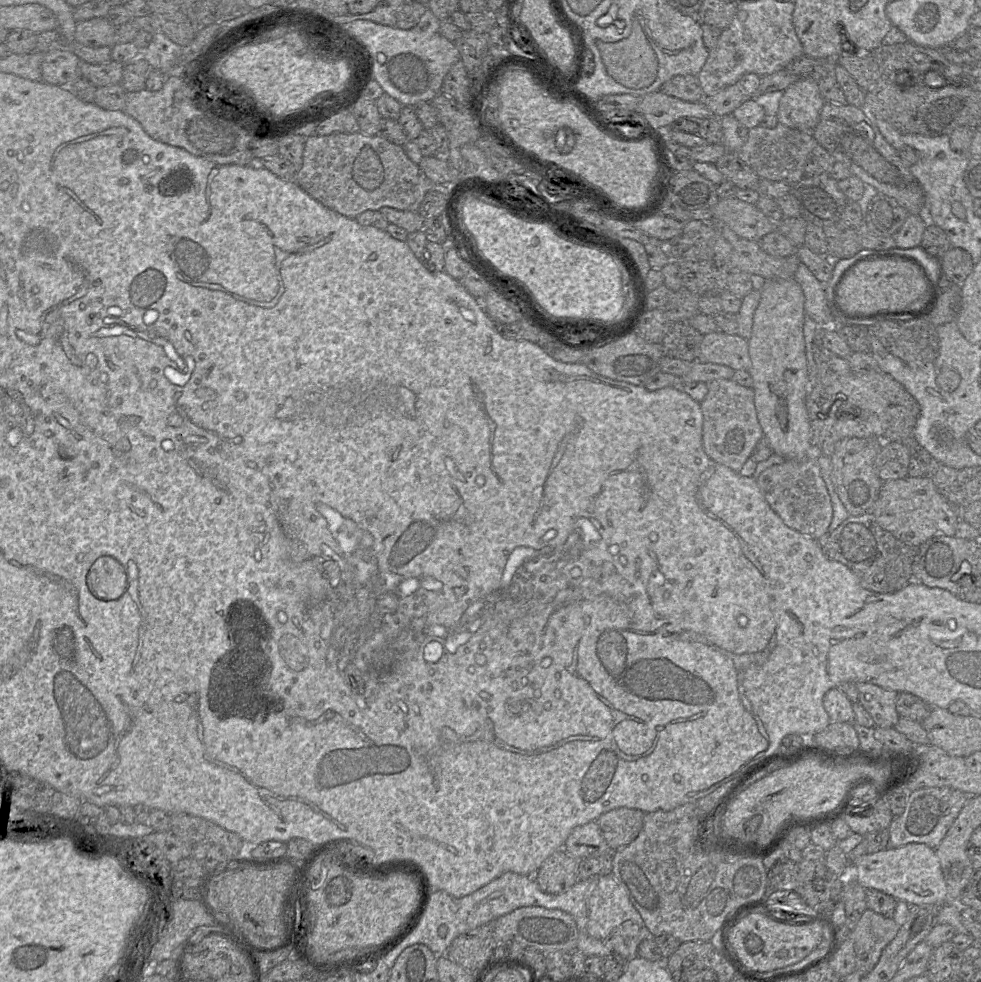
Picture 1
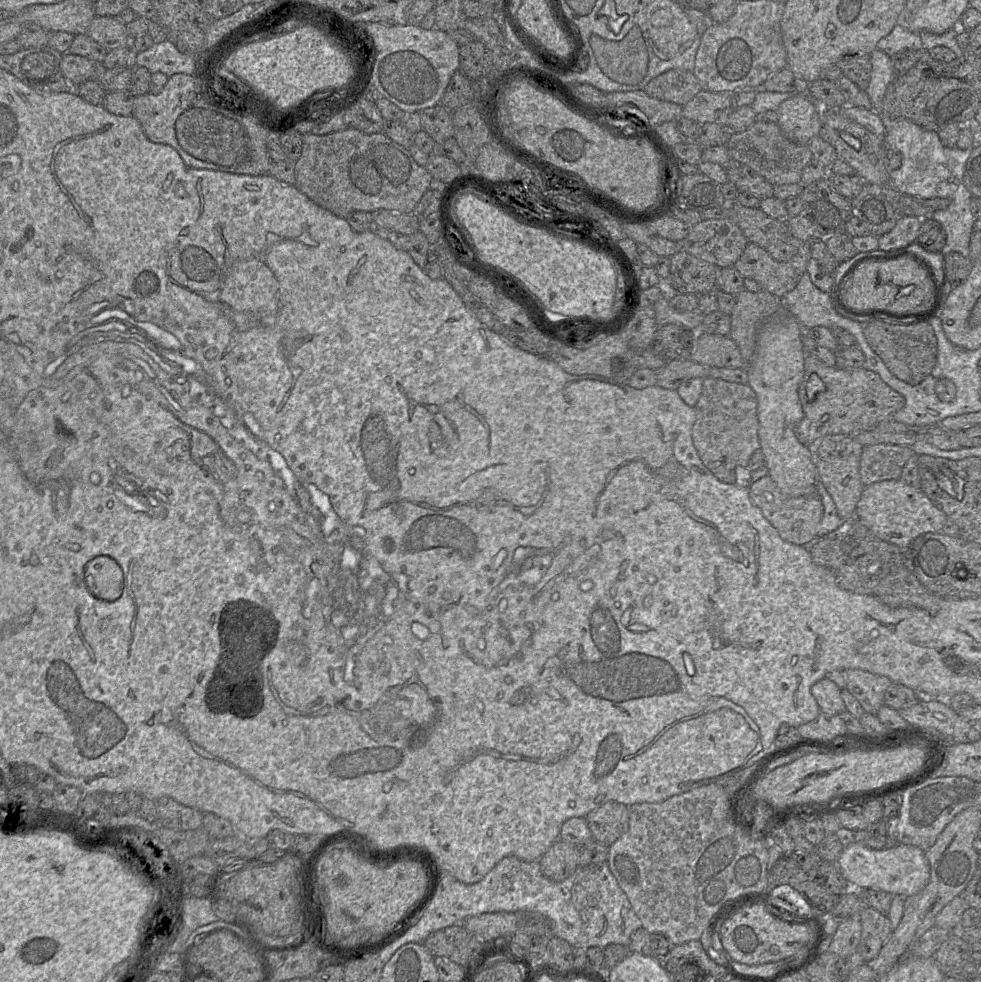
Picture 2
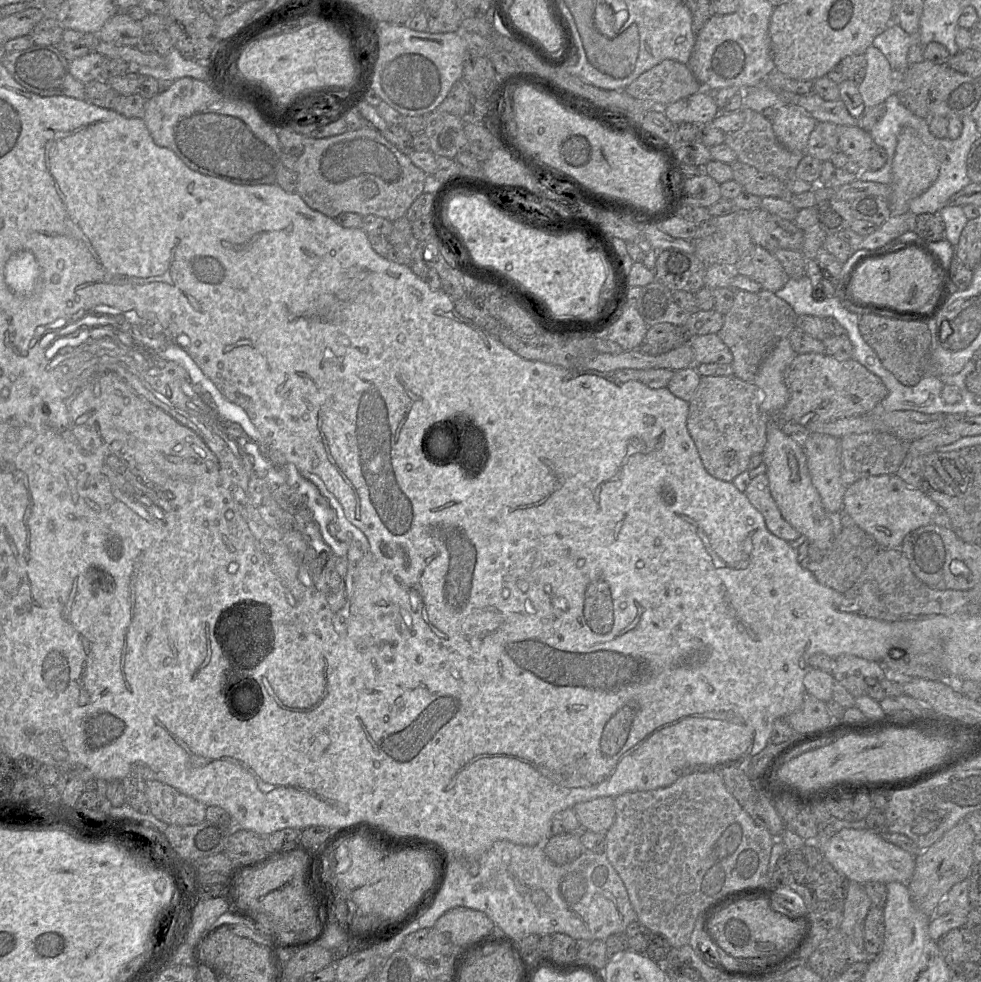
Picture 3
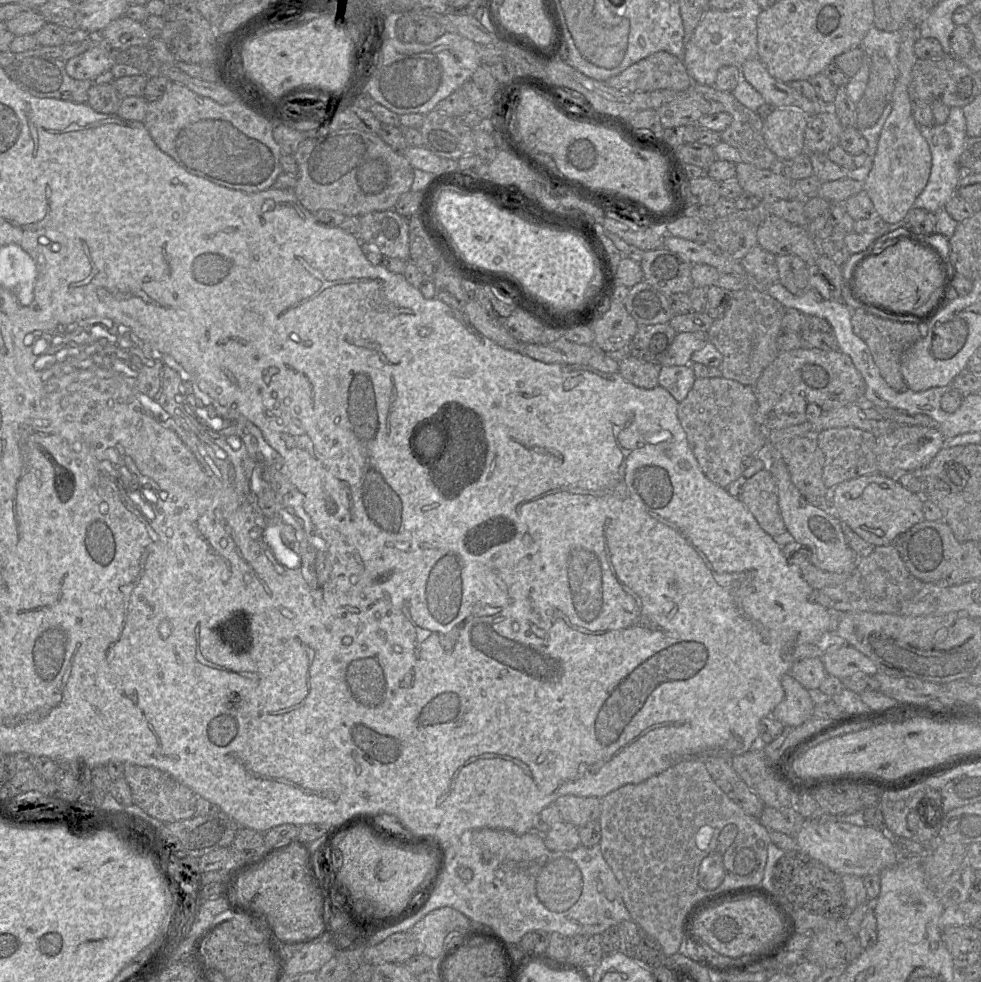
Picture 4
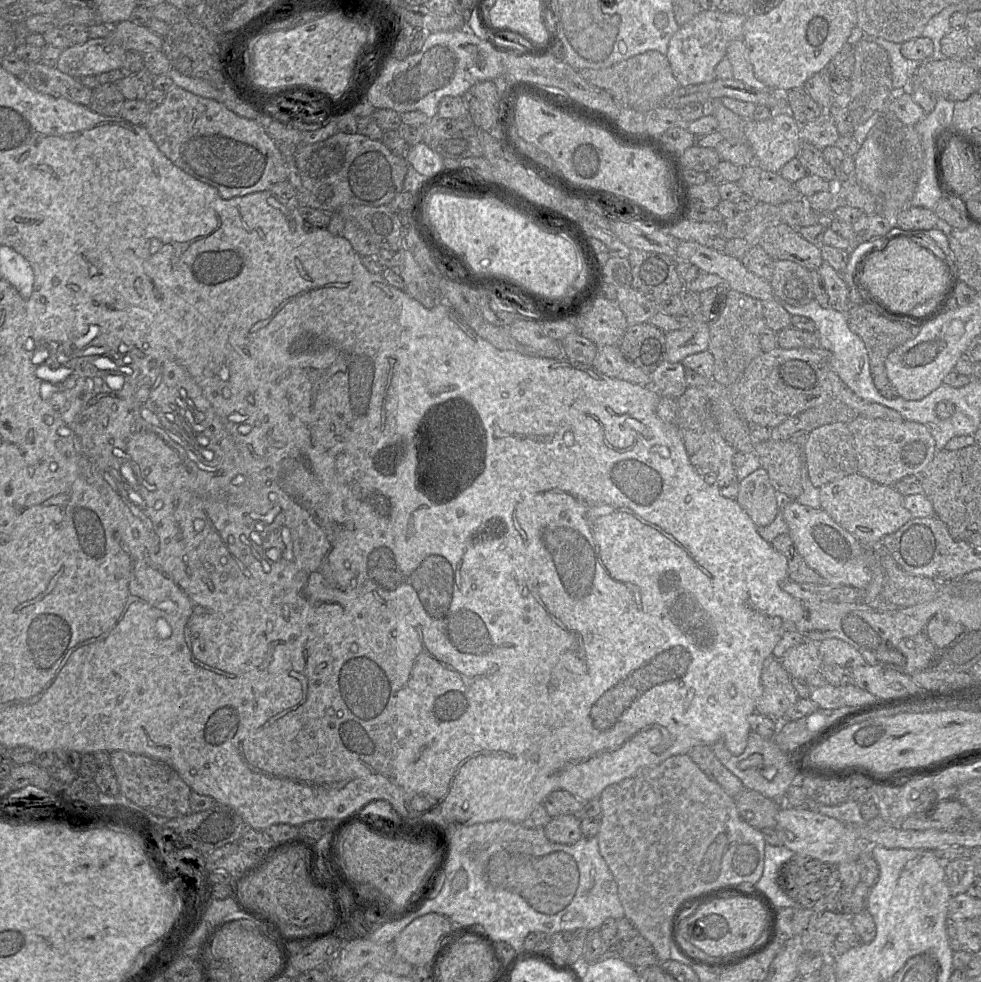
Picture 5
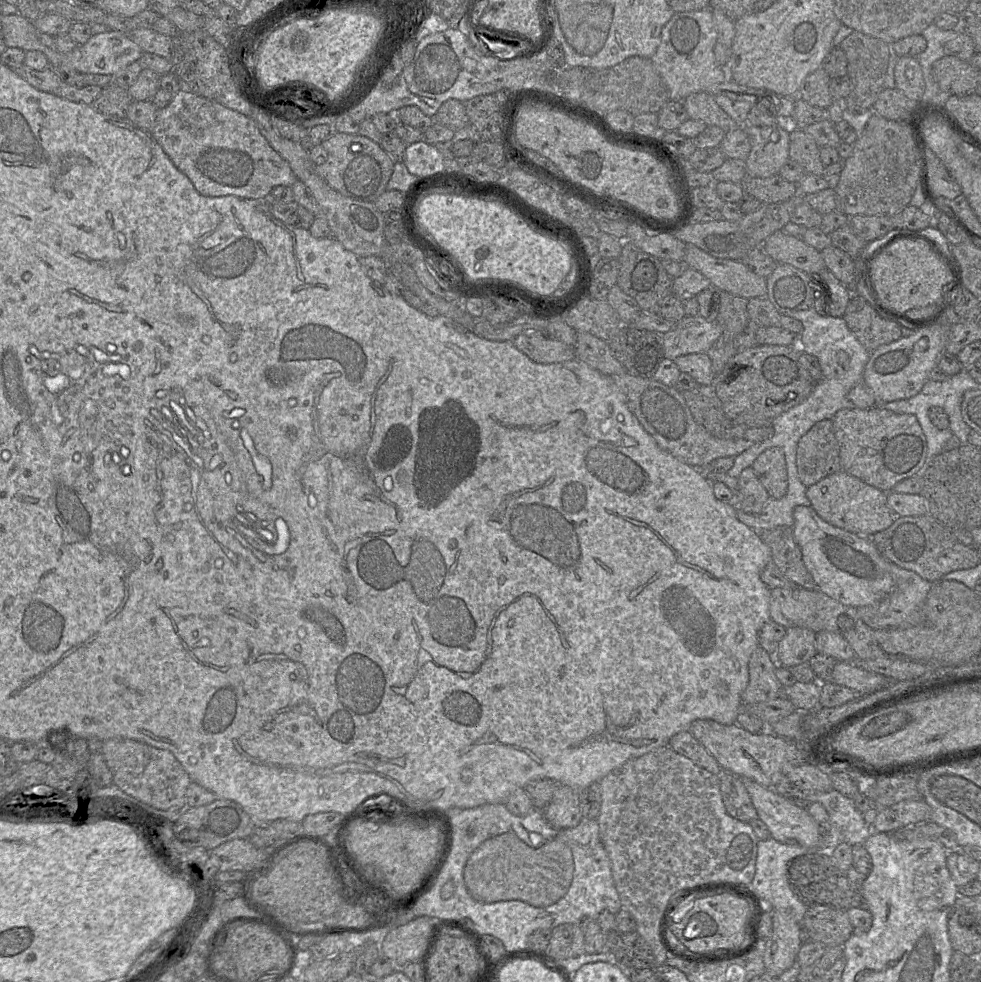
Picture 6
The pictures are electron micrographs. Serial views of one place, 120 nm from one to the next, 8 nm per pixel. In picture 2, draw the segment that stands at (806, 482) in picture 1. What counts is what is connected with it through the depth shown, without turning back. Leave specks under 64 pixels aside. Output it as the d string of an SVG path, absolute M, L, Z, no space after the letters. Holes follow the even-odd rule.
M769 475L751 483L748 488L752 503L778 531L780 537L792 544L803 545L818 537L818 527L823 517L823 504L817 493L790 497L784 494Z

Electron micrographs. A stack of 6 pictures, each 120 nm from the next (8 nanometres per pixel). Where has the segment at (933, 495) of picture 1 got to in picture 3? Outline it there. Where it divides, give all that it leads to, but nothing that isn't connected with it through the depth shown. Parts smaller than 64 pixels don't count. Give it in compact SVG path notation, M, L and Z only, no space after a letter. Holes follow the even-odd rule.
M884 474L862 478L847 486L842 511L850 515L853 521L871 535L882 549L899 549L905 536L919 527L932 523L939 509L940 507L921 488L908 486L896 474Z

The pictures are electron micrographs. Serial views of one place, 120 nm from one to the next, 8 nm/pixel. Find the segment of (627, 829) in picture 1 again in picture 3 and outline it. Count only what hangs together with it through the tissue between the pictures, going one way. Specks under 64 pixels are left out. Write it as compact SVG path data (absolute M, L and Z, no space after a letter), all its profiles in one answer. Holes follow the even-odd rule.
M604 796L577 803L573 810L580 822L581 830L606 833L615 820L614 797Z

